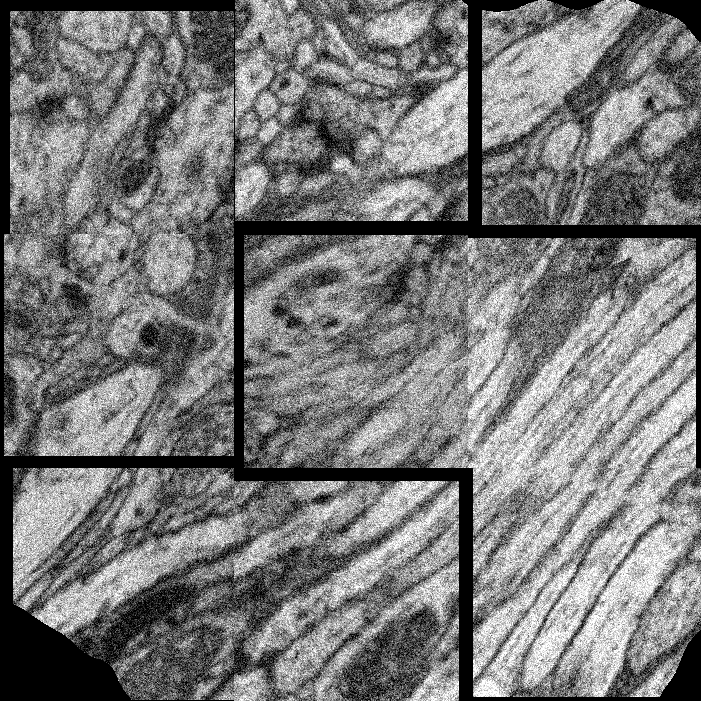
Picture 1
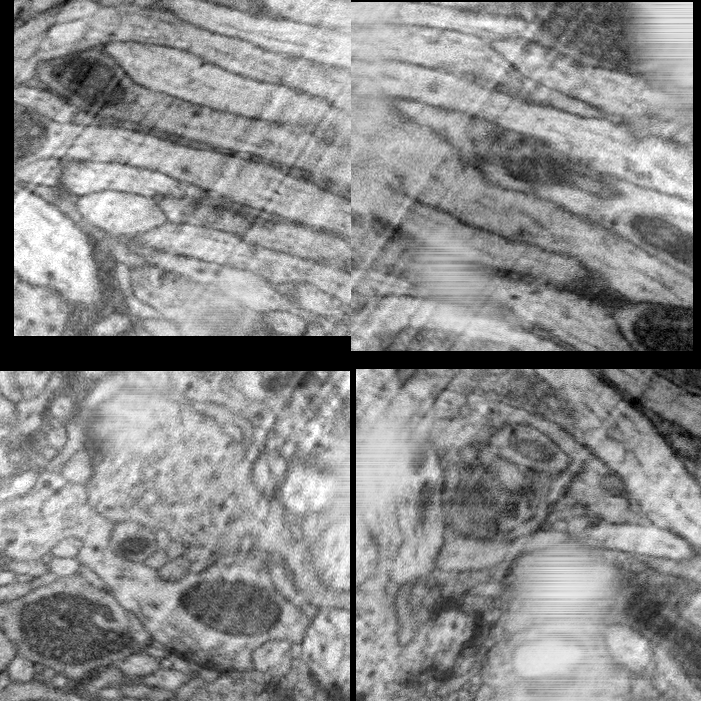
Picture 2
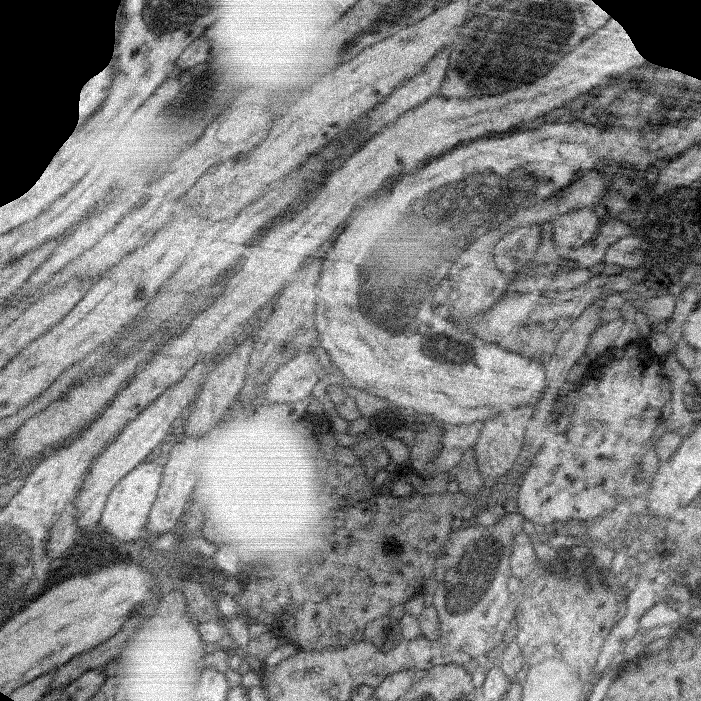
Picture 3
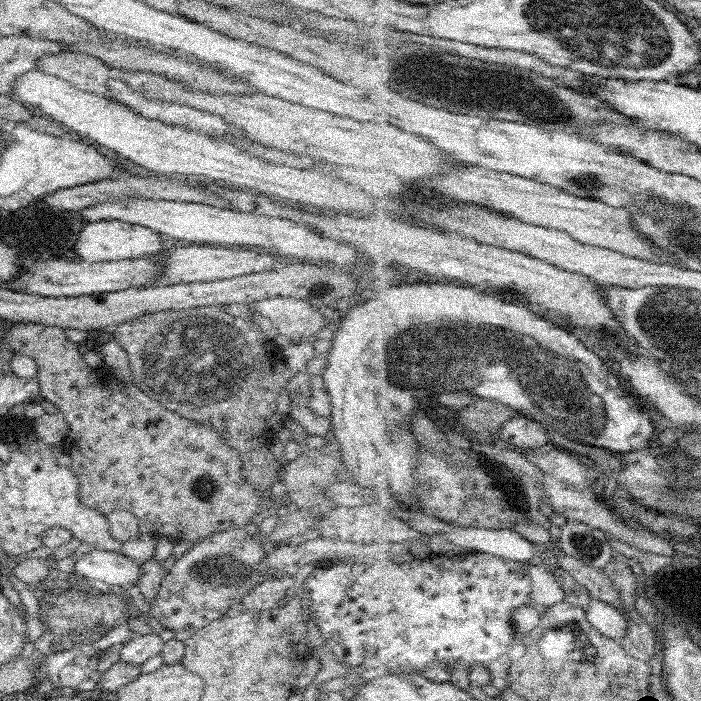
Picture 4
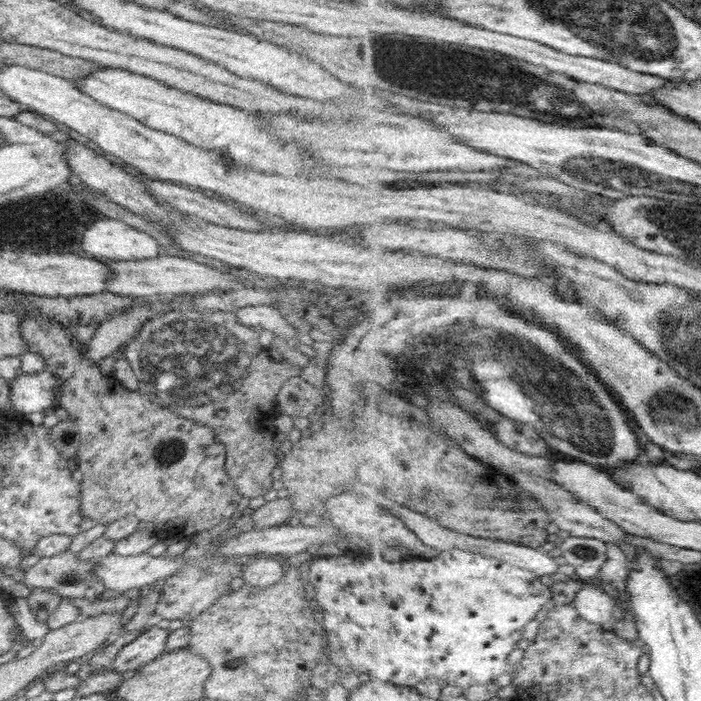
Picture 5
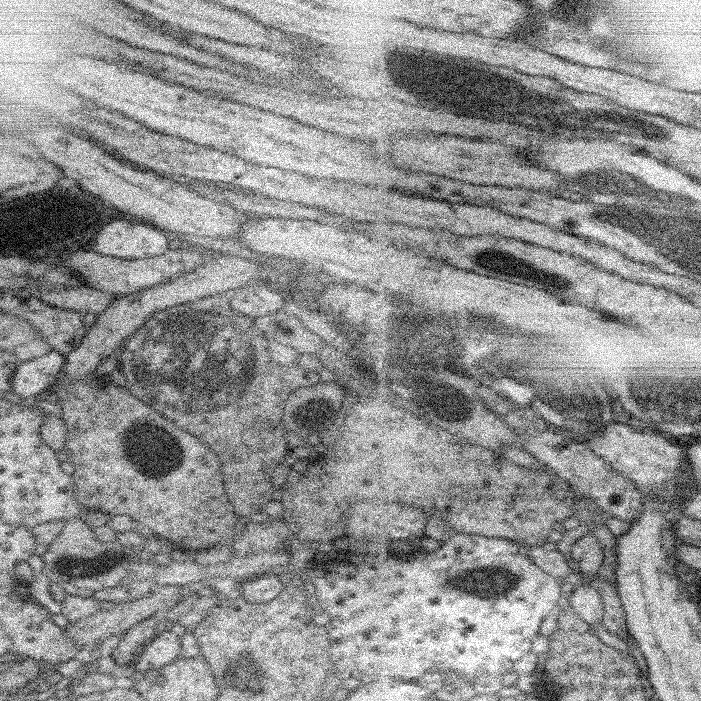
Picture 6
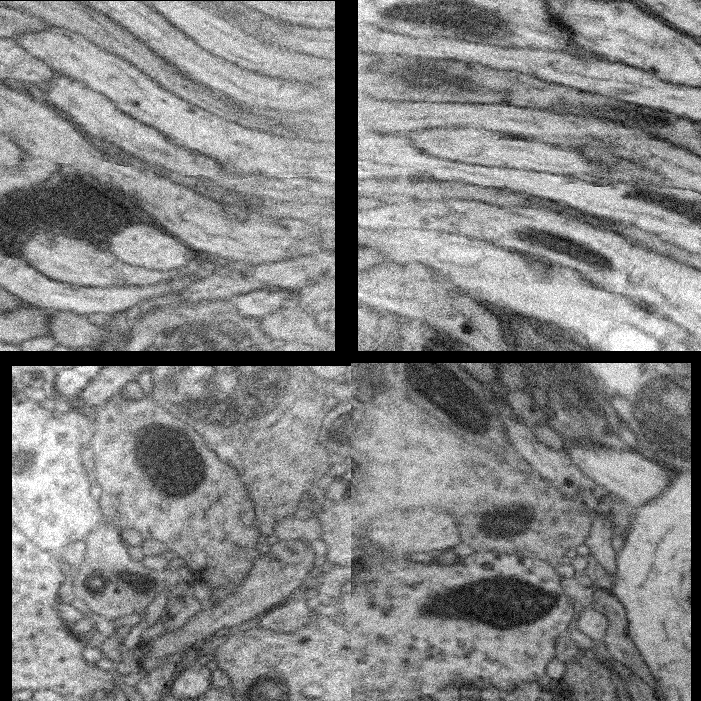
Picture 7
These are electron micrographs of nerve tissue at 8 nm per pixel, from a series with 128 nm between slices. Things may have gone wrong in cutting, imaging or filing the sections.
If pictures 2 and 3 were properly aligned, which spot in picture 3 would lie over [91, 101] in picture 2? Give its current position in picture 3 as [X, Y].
[3, 474]

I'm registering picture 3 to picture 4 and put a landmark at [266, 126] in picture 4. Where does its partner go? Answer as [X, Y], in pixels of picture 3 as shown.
[115, 306]

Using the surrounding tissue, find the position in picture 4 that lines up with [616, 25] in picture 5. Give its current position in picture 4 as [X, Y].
[613, 34]

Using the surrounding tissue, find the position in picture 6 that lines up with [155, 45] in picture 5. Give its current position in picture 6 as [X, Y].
[155, 46]

